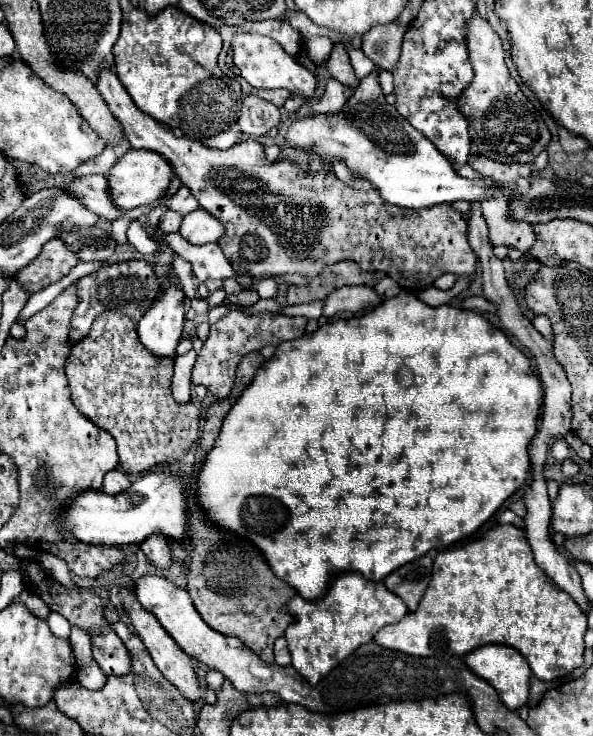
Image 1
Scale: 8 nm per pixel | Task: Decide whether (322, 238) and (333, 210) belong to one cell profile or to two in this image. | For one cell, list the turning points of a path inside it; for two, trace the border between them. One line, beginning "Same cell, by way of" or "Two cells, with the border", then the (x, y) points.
Same cell, by way of (336, 228)

